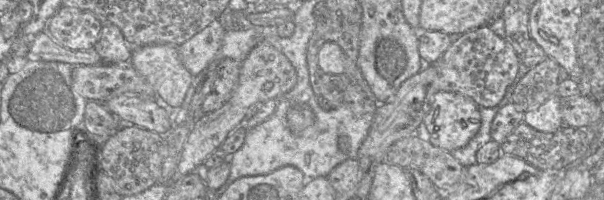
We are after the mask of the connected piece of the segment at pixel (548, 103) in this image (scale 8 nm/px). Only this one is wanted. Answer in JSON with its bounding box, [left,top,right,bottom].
[524,94,564,132]

